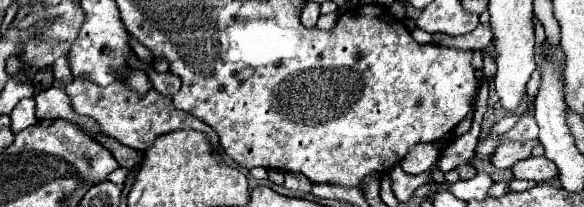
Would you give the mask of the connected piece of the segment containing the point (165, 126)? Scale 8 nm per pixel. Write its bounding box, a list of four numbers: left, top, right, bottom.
[65,77,219,151]

